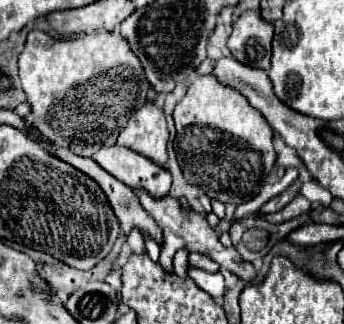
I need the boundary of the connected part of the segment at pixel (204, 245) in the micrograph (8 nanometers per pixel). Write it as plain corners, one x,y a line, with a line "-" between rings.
135,191
137,193
137,197
139,197
139,201
141,201
141,205
145,207
145,211
157,221
157,225
163,229
163,239
165,239
165,243
163,243
163,249
161,249
159,262
163,265
163,269
165,269
168,273
173,273
174,268
172,264
173,255
175,255
175,251
177,249
189,249
189,251
201,251
201,253
207,253
213,261
217,261
219,265
221,265
221,271
225,271
225,273
233,273
233,275
237,275
237,277
241,277
241,279
245,279
245,281
249,281
249,279
253,279
255,277
255,269
253,269
253,265
249,263
249,261
243,261
241,257
239,257
239,253
237,253
237,249
235,247
223,247
221,245
221,241
219,241
219,235
215,233
215,229
207,223
207,219
203,219
201,215
197,215
193,209
187,213
185,209
183,209
183,205
177,201
177,199
173,199
173,197
163,197
163,199
149,199
149,193
145,193
145,191

